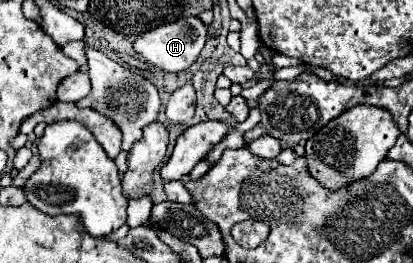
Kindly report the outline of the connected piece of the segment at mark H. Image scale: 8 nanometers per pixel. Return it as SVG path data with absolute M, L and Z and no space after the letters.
M192 17L192 23L186 21L186 19L180 19L180 21L174 21L174 23L164 23L160 27L154 27L146 33L142 33L136 41L134 41L134 51L150 65L162 69L162 71L170 71L170 73L178 73L178 71L184 71L188 69L200 55L200 51L204 49L204 43L206 43L206 35L208 35L208 29L206 25L198 19L198 17Z

